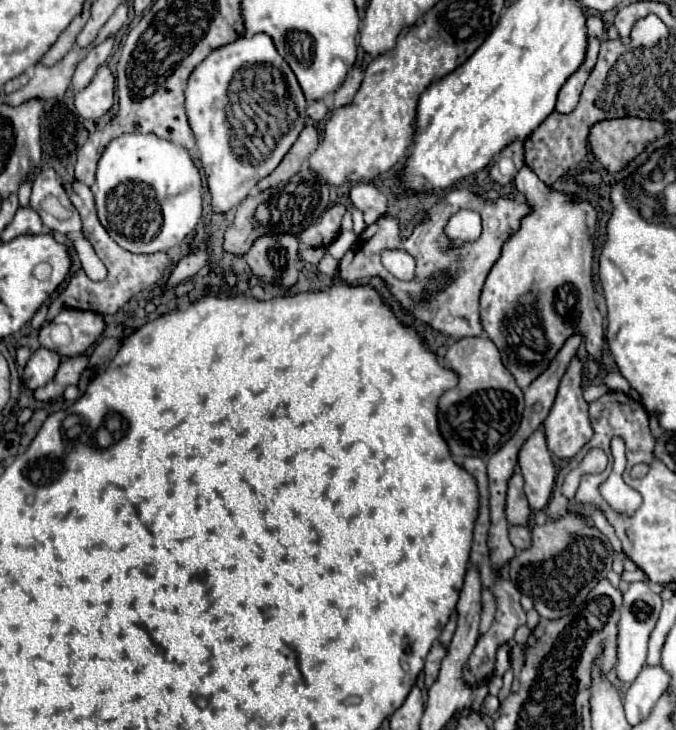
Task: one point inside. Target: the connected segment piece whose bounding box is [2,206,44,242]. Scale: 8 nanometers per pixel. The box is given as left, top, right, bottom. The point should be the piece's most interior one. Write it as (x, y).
(26, 221)

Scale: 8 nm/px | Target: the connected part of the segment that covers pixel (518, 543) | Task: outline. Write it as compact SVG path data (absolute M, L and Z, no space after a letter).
M510 526L510 540L516 550L528 550L532 546L532 534L522 526Z

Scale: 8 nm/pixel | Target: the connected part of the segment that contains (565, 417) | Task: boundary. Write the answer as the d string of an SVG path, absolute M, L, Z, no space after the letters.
M578 356L572 358L562 382L560 382L560 388L558 388L558 396L556 396L556 402L544 422L544 430L546 430L546 440L548 440L548 448L558 456L558 458L574 458L580 448L590 442L590 438L594 436L594 430L590 426L590 420L588 420L588 402L582 398L582 388L580 388L580 382L582 382L582 360Z

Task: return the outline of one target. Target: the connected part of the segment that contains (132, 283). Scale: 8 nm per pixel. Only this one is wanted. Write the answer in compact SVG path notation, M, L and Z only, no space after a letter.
M74 182L74 188L70 188L70 200L72 204L78 208L80 216L82 216L82 230L86 234L86 238L92 242L98 258L106 264L108 268L108 276L104 282L92 282L86 278L84 270L76 272L72 276L72 280L68 282L68 286L64 288L64 292L60 292L60 296L52 302L50 310L48 310L48 320L52 320L62 308L76 308L76 310L92 310L98 314L116 314L134 294L154 286L160 278L164 268L168 266L168 256L158 252L158 254L132 254L124 248L120 248L104 230L104 226L98 220L96 214L96 204L94 204L94 196L92 190L88 186L82 186L80 182Z

